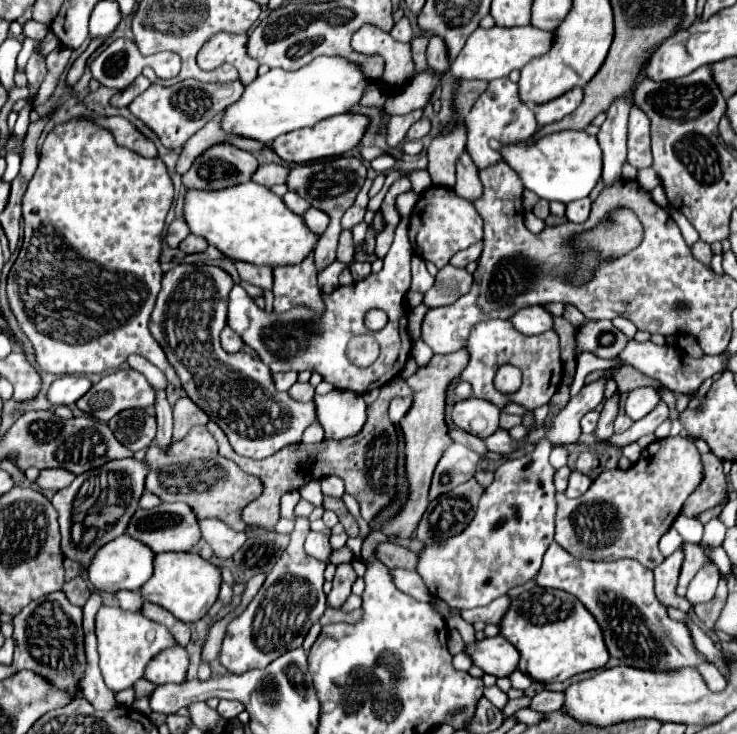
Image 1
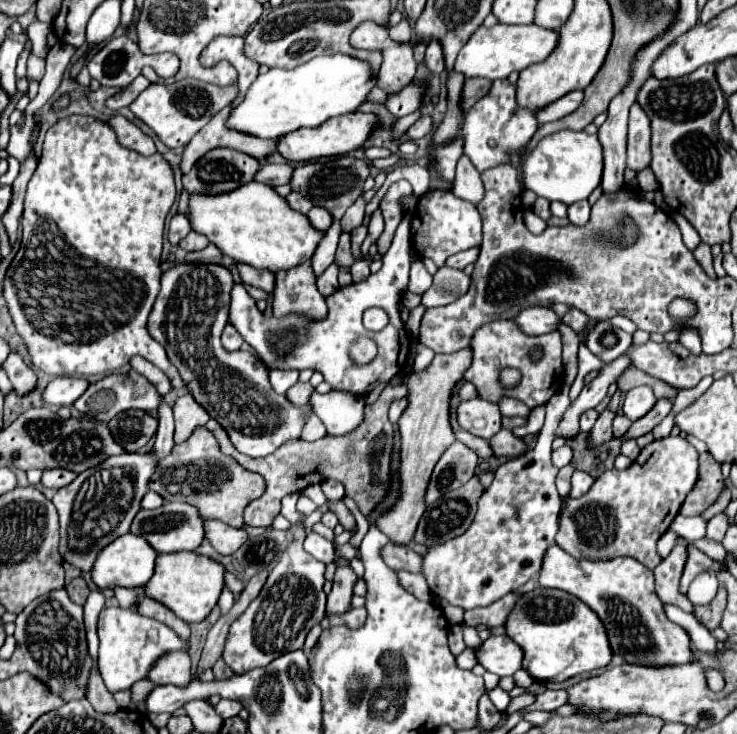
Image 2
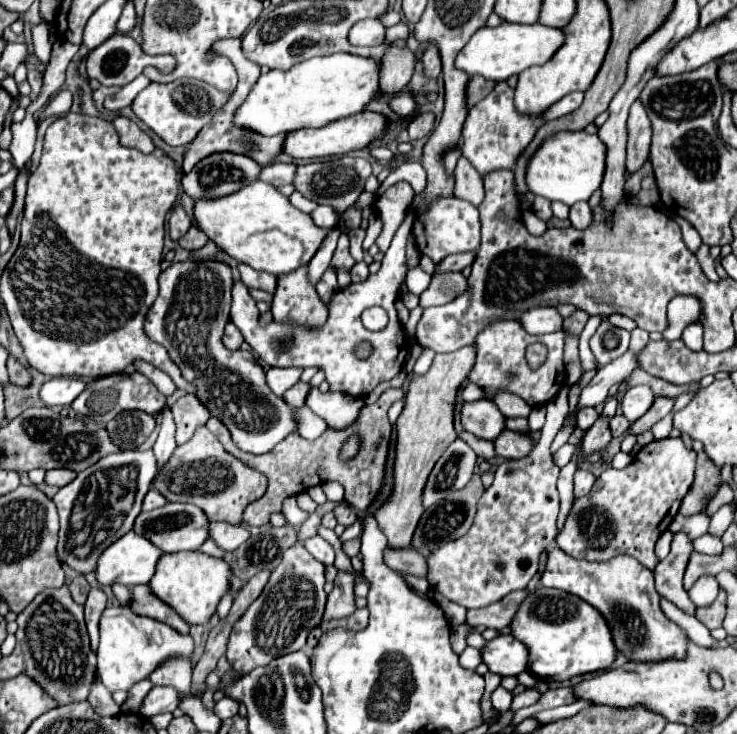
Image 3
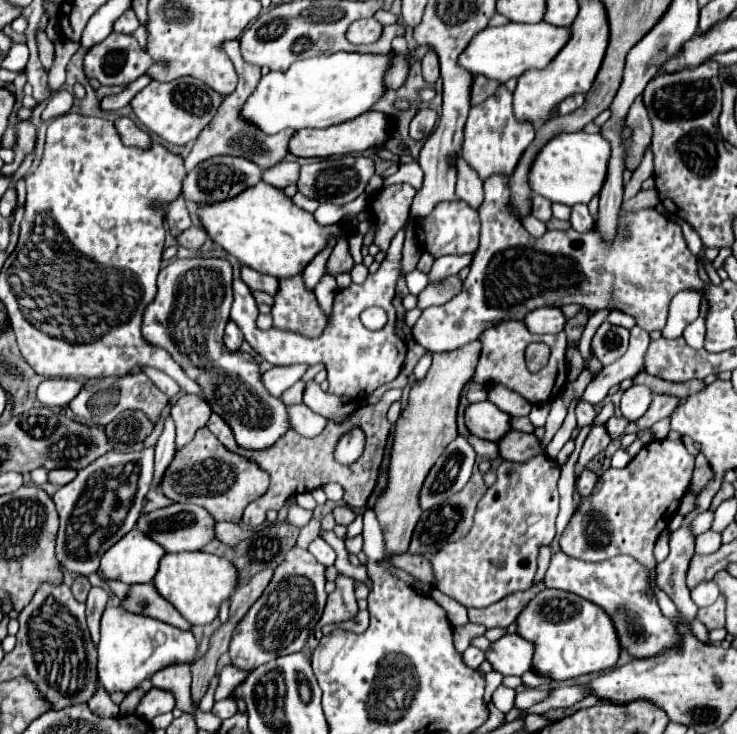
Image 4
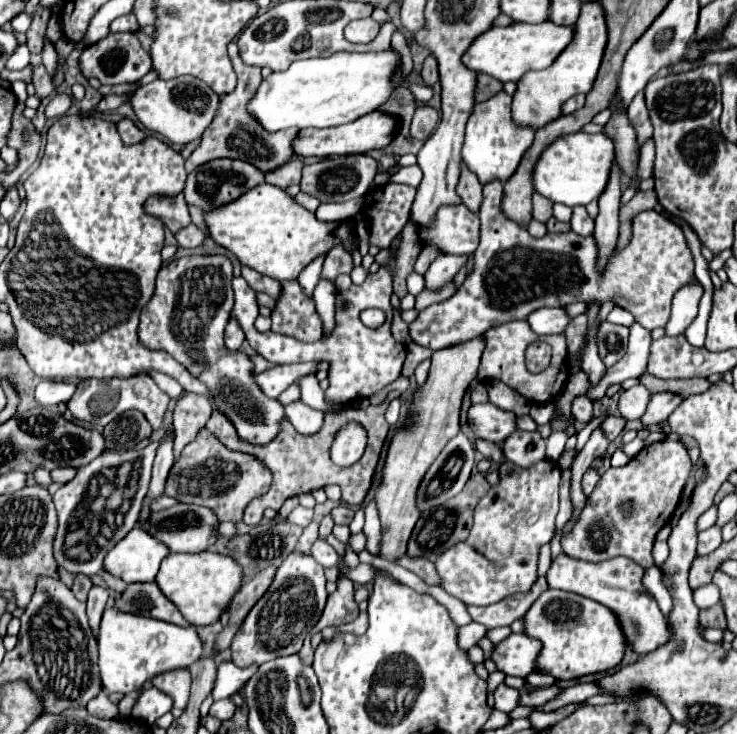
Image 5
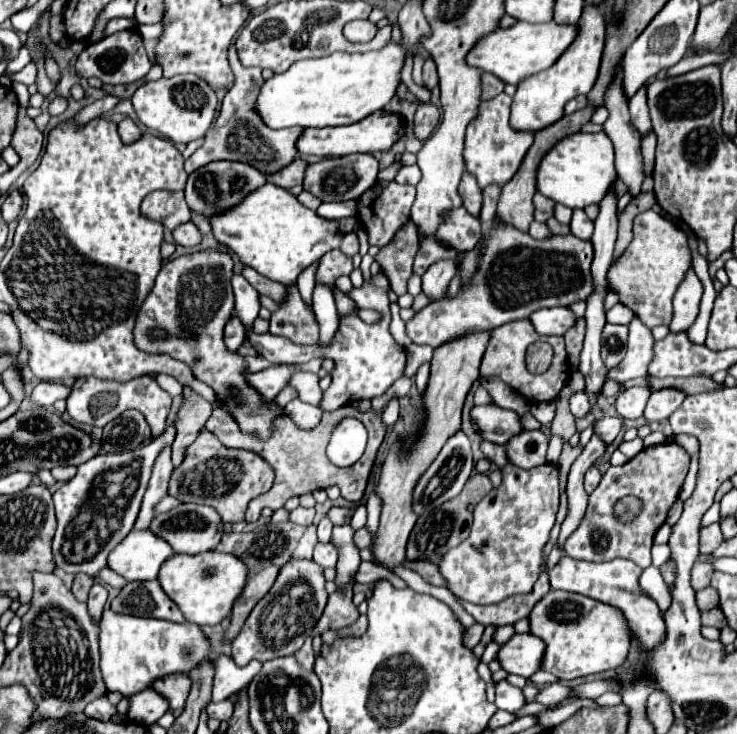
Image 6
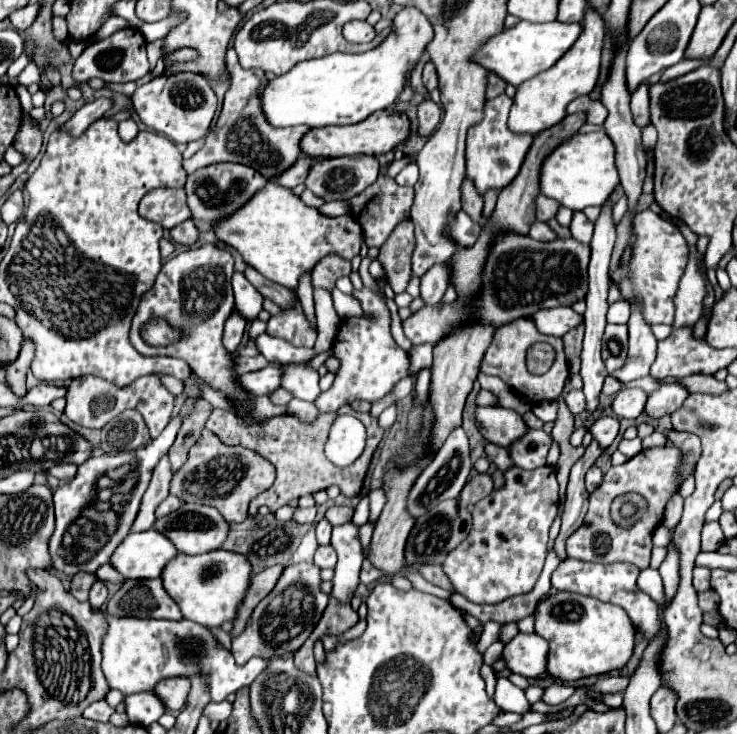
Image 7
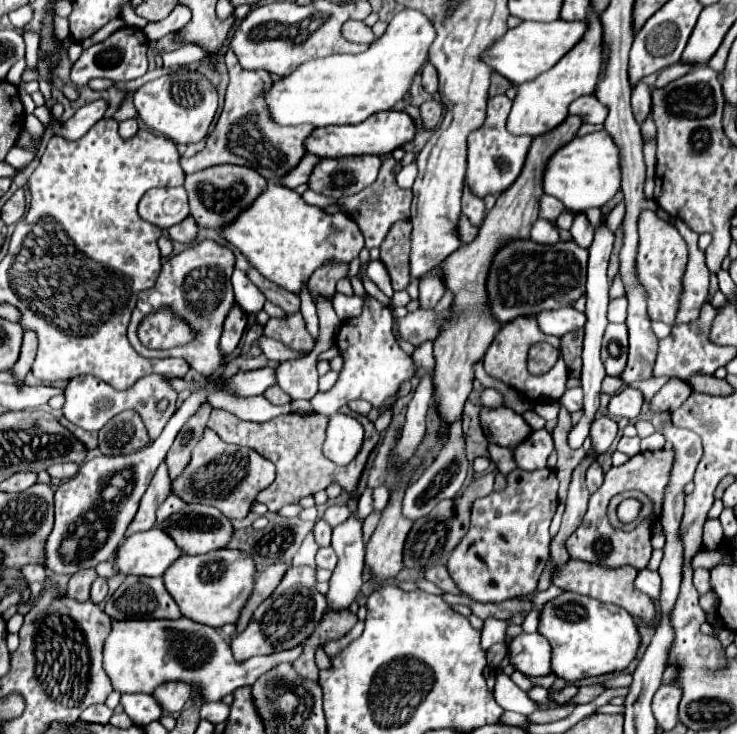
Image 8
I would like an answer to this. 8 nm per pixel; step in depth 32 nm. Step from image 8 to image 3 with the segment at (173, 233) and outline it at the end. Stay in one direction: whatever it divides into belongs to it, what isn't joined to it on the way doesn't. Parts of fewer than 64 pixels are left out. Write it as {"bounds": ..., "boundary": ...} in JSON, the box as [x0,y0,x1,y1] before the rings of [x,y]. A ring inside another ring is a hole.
{"bounds":[178,228,208,250],"boundary":[[[190,228],[188,234],[180,238],[178,244],[180,244],[184,250],[198,250],[198,248],[202,248],[206,242],[208,242],[208,236],[204,236],[204,232],[200,232],[198,228]]]}

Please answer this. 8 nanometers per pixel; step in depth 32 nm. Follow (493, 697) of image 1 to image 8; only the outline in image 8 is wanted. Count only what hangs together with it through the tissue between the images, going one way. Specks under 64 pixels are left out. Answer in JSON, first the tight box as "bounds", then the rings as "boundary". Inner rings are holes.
{"bounds":[494,670,538,714],"boundary":[[[494,670],[494,672],[496,672],[494,700],[498,702],[498,706],[502,706],[504,710],[520,712],[520,714],[530,714],[538,710],[536,702],[532,702],[524,690],[520,690],[506,674],[502,674],[502,670]]]}

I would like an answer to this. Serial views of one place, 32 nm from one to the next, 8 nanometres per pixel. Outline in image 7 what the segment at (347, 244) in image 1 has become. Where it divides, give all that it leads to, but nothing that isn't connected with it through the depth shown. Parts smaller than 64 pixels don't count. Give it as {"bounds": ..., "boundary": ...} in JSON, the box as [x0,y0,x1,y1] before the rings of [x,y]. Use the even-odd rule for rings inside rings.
{"bounds":[312,256,352,290],"boundary":[[[324,256],[320,260],[320,264],[316,264],[314,272],[312,272],[312,284],[314,288],[326,288],[326,290],[334,290],[334,282],[344,276],[344,274],[350,274],[352,272],[352,264],[350,260],[342,258],[342,256]]]}

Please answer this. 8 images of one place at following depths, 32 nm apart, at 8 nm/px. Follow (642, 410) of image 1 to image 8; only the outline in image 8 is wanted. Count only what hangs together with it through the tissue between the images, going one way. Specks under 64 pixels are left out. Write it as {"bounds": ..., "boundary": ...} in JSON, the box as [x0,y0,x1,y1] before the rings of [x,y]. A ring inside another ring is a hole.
{"bounds":[608,388,644,420],"boundary":[[[622,388],[616,396],[612,396],[608,404],[608,412],[614,418],[628,418],[636,420],[640,414],[640,408],[644,404],[644,394],[636,388]]]}

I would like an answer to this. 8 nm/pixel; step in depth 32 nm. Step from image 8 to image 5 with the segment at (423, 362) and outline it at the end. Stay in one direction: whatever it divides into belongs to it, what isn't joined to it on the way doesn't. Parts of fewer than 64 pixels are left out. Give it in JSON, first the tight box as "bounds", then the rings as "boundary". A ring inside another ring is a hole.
{"bounds":[402,342,432,378],"boundary":[[[410,342],[410,344],[408,344],[408,356],[406,356],[402,374],[404,374],[406,378],[410,378],[410,376],[414,374],[414,370],[416,370],[416,366],[418,366],[424,358],[430,358],[430,356],[432,356],[432,350],[430,350],[430,348],[422,348],[422,346]]]}

